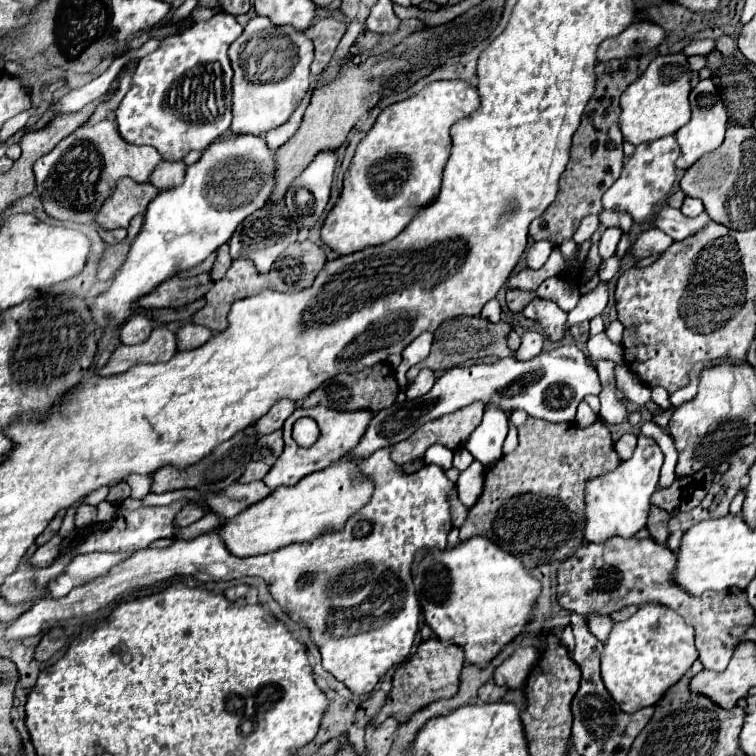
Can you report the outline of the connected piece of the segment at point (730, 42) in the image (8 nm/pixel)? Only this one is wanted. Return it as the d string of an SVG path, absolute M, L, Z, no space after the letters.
M722 35L722 37L718 39L718 51L720 51L722 55L726 55L726 57L732 57L732 55L736 53L736 41L734 41L734 37Z

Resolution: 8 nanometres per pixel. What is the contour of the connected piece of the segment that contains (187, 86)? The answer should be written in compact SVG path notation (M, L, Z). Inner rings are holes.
M228 13L196 21L162 41L160 49L140 59L130 91L116 109L118 133L134 145L152 145L164 161L184 161L190 151L206 151L230 129L232 67L228 47L242 35L242 25Z

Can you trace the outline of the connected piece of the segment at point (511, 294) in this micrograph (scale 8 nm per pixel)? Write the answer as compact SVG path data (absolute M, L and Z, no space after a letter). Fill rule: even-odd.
M510 289L510 291L506 293L506 301L508 301L508 307L510 307L512 311L522 311L524 305L526 305L528 301L532 301L532 297L536 297L536 295L538 295L538 293L534 293L534 291Z

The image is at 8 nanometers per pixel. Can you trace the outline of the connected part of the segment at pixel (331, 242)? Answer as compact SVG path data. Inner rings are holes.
M462 79L428 83L420 93L386 107L372 125L372 129L368 131L368 135L360 141L356 155L352 157L352 163L344 175L340 199L336 201L334 209L328 213L322 225L322 241L336 253L350 255L370 245L388 243L390 239L400 235L416 217L416 213L426 205L430 205L440 193L442 171L452 149L450 127L456 121L468 117L478 107L480 107L478 89Z

